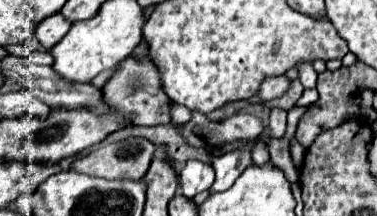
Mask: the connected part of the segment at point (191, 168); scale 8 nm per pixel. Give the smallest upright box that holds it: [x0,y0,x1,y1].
[179,161,215,197]

